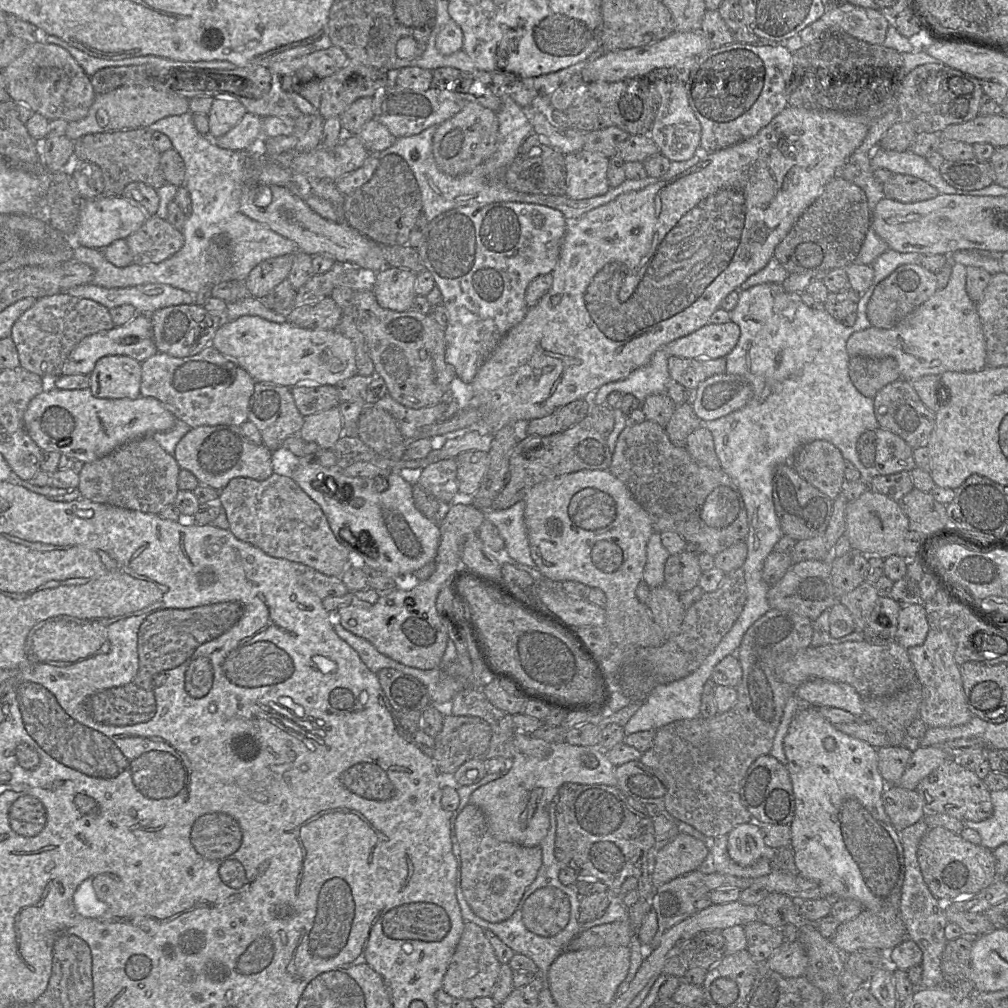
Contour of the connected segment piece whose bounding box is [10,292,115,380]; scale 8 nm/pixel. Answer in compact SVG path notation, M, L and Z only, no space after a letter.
M61 292L37 299L16 320L10 337L16 347L20 367L46 380L52 380L61 375L63 364L82 339L114 327L109 309L103 305Z

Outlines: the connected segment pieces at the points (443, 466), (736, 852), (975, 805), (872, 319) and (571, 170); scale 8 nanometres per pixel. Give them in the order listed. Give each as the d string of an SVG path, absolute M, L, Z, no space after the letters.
M444 459L429 464L422 472L418 484L443 503L455 503L459 496L456 460Z
M756 822L737 825L727 836L730 858L744 867L751 866L763 857L768 847L763 840L761 827Z
M948 758L919 781L917 792L924 800L926 813L941 813L960 821L983 821L993 813L990 790L973 770L962 767L957 759Z
M907 264L896 268L873 291L867 305L867 317L871 327L890 329L927 301L938 290L936 274L919 264Z
M586 150L565 155L565 195L573 200L583 200L607 193L610 189L608 162L609 158Z

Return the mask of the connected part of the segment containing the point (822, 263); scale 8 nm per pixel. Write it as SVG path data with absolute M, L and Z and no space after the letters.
M834 177L777 244L773 257L789 274L808 274L853 264L871 225L865 192L854 183Z

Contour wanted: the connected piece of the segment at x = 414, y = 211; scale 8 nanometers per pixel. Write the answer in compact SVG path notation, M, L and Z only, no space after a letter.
M396 154L381 158L371 179L346 196L343 204L343 221L386 246L407 245L410 232L421 213L422 201L417 180L406 161Z

